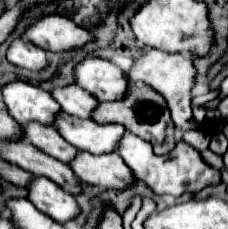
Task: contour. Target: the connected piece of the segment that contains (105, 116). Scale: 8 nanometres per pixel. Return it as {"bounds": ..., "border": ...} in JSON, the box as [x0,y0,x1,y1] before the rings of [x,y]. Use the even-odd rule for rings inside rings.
{"bounds":[91,82,171,142],"border":[[[129,82],[123,98],[113,100],[113,102],[99,102],[91,112],[91,118],[95,122],[101,122],[101,124],[117,122],[117,124],[125,126],[125,130],[129,130],[129,132],[133,132],[139,138],[149,140],[149,142],[163,142],[165,140],[165,128],[171,122],[169,108],[167,108],[165,100],[159,96],[159,92],[155,92],[147,84],[135,84],[135,82]]]}

